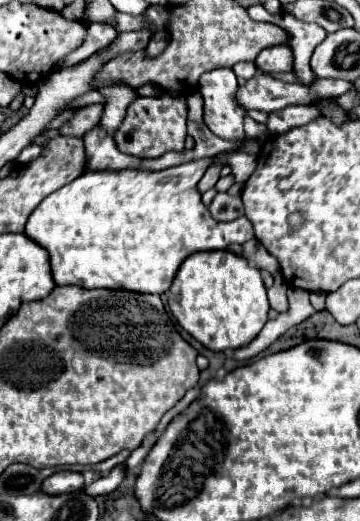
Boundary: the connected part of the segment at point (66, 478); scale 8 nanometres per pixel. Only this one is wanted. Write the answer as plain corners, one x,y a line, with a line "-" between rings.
59,471
43,481
43,491
49,495
61,495
71,491
81,491
85,487
85,479
75,471

